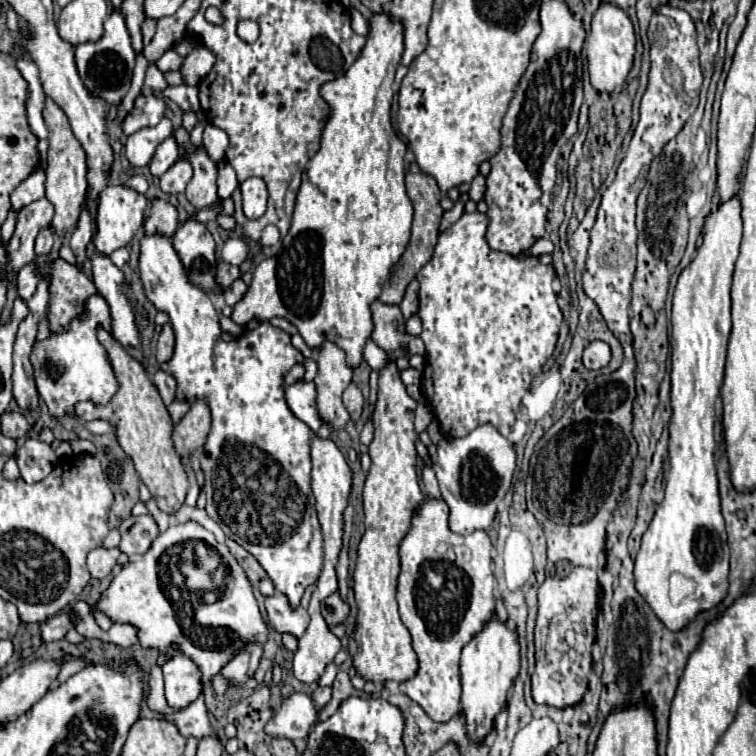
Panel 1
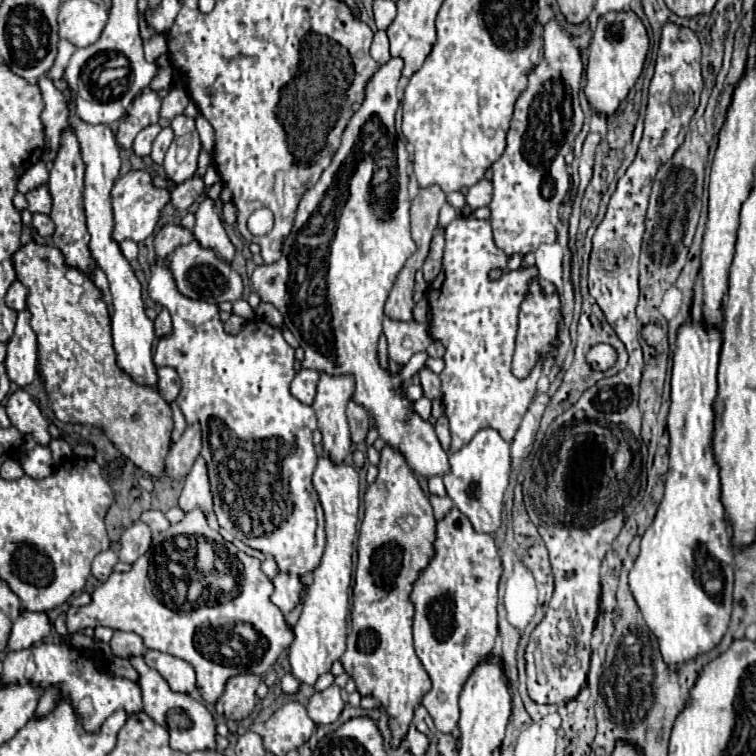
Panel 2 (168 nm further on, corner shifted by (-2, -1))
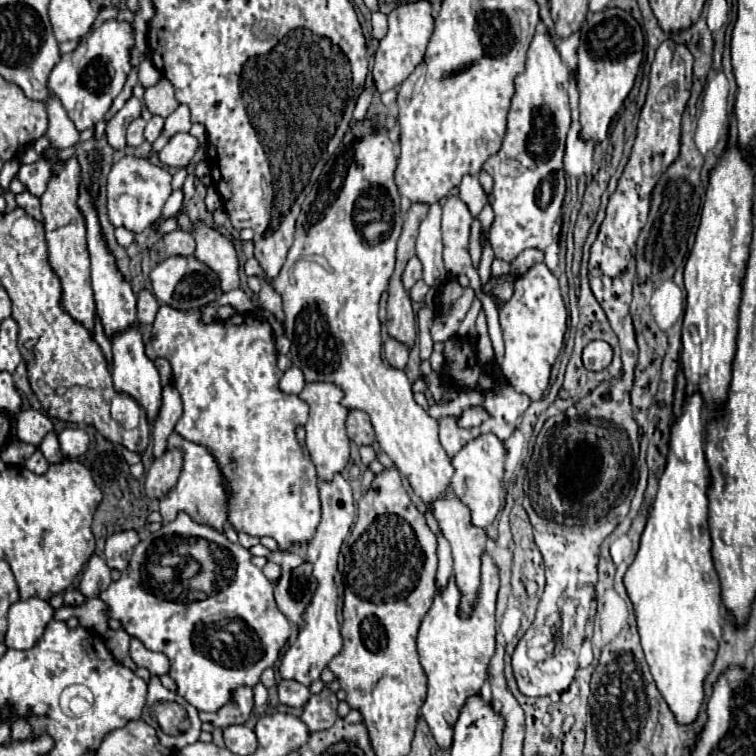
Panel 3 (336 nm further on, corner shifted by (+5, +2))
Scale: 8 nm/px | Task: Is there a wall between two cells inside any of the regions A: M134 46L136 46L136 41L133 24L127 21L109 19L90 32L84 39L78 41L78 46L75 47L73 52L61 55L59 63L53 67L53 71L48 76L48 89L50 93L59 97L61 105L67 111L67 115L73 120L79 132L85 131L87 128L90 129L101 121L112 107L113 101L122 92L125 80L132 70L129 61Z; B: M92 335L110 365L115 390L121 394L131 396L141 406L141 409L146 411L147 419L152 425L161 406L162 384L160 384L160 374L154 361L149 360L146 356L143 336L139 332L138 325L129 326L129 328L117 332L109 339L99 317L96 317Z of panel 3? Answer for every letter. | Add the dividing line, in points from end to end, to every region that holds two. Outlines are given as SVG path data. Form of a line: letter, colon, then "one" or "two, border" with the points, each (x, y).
A: one
B: two, border (110, 338), (111, 360), (109, 363)

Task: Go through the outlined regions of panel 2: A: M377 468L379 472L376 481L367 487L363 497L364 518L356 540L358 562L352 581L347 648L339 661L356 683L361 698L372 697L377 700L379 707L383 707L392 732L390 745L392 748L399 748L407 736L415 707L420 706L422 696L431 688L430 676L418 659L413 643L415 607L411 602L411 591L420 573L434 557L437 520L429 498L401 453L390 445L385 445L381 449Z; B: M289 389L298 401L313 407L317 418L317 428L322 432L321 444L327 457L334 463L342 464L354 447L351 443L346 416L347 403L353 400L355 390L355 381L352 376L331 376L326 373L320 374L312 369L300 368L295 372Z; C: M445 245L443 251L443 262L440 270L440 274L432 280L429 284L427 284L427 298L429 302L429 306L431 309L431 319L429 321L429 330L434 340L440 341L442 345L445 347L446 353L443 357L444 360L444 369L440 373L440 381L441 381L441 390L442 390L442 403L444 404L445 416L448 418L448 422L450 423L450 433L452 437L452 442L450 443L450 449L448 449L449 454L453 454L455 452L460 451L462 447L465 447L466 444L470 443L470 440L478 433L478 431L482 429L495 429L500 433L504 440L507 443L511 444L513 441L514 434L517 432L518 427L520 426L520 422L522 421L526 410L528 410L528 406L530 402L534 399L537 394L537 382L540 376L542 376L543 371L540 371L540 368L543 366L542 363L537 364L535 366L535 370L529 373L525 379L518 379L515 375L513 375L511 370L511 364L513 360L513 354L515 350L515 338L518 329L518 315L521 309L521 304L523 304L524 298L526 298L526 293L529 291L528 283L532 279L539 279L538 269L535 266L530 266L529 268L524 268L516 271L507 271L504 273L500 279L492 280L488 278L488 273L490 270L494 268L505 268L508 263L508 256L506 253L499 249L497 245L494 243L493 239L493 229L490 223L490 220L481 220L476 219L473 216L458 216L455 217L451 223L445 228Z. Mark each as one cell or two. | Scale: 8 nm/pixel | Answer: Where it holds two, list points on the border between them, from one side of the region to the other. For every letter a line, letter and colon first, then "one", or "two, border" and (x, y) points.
A: one
B: two, border (320, 374), (315, 390), (311, 406)
C: one

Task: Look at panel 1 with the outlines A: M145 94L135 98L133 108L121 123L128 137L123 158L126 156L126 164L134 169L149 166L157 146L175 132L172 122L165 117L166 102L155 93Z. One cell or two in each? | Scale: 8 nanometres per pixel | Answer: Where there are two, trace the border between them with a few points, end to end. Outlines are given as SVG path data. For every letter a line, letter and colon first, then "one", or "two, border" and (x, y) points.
A: two, border (164, 117), (154, 125), (141, 127), (127, 136)

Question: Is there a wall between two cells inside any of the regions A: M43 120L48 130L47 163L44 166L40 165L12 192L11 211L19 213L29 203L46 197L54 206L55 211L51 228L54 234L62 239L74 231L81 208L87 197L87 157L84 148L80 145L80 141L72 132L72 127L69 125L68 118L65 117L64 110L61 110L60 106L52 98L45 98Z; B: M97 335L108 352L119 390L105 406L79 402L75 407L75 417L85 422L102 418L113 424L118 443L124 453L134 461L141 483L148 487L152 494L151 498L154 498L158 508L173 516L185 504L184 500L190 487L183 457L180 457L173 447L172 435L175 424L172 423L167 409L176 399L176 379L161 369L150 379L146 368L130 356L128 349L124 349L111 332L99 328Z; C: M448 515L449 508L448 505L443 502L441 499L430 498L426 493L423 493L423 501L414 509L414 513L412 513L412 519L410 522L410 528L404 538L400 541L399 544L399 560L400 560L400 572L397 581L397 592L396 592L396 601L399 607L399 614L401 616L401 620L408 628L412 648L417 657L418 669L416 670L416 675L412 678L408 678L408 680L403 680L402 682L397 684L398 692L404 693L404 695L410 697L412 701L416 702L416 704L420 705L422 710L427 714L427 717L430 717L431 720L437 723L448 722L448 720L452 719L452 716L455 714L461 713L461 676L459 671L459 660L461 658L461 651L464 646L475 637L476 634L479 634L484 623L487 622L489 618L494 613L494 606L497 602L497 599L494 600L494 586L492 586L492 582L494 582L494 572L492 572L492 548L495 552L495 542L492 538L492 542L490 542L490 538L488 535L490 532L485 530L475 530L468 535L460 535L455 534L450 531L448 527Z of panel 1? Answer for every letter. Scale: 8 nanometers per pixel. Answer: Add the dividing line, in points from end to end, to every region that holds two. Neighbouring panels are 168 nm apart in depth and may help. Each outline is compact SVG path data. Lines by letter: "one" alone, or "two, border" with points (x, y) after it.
A: two, border (44, 166), (45, 181), (45, 196)
B: two, border (151, 379), (158, 393), (166, 407)
C: one

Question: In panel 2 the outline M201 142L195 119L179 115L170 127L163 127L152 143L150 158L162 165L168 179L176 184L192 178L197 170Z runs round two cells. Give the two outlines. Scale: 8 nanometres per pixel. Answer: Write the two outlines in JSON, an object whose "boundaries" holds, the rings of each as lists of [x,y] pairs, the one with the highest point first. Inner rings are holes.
{"boundaries":[[[[179,115],[170,125],[174,133],[174,140],[168,146],[161,163],[168,179],[176,184],[192,178],[197,170],[198,154],[201,142],[195,126],[195,119]]],[[[163,127],[163,129],[160,130],[160,133],[158,133],[156,136],[156,139],[154,139],[154,142],[152,143],[151,153],[149,155],[155,164],[160,166],[161,163],[164,162],[164,156],[168,150],[168,146],[172,144],[173,140],[174,133],[172,132],[172,128]]]]}

